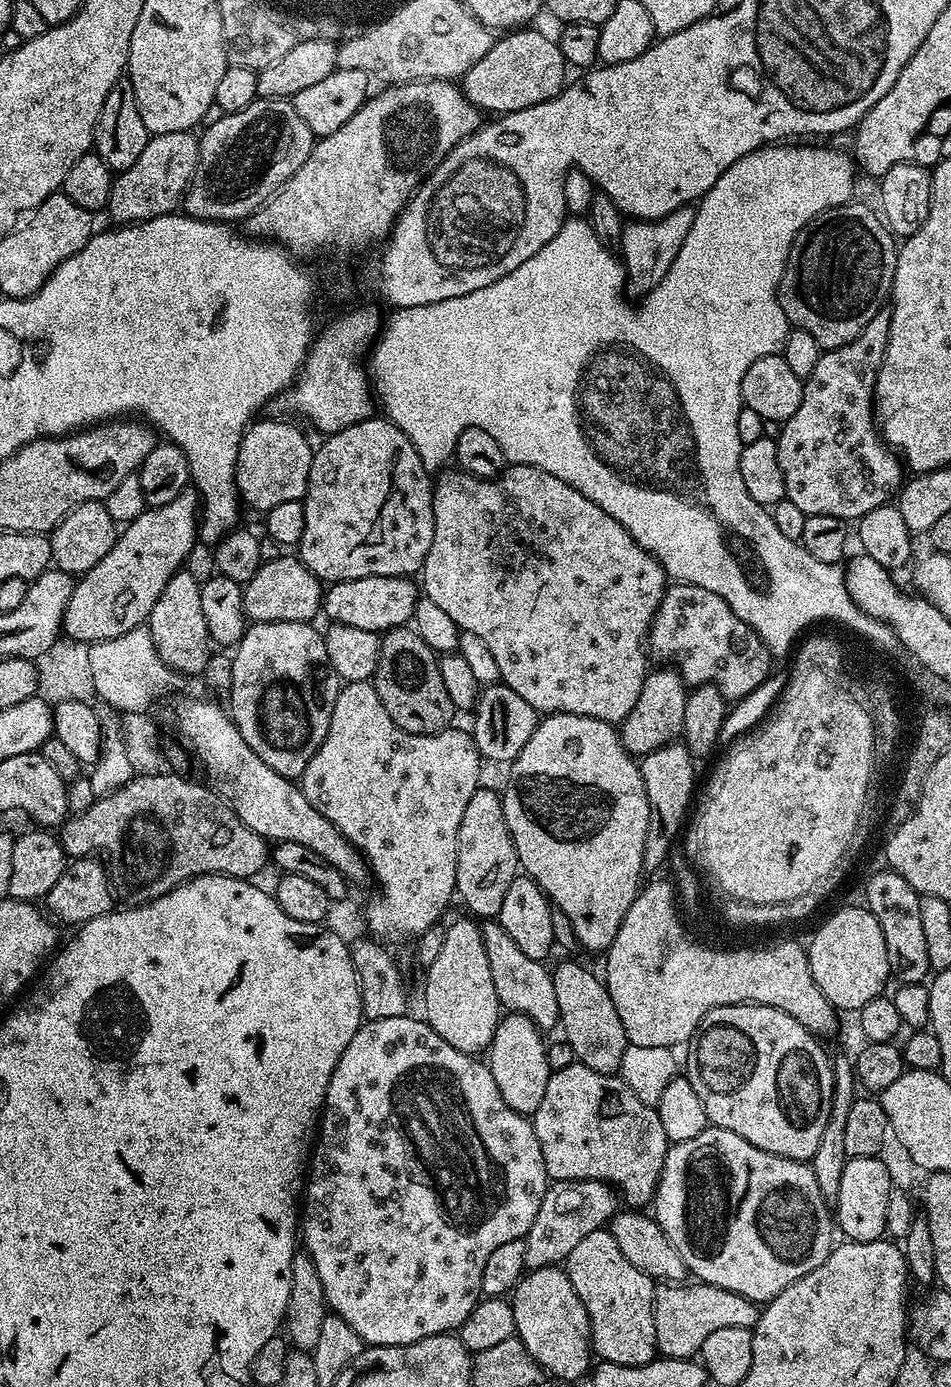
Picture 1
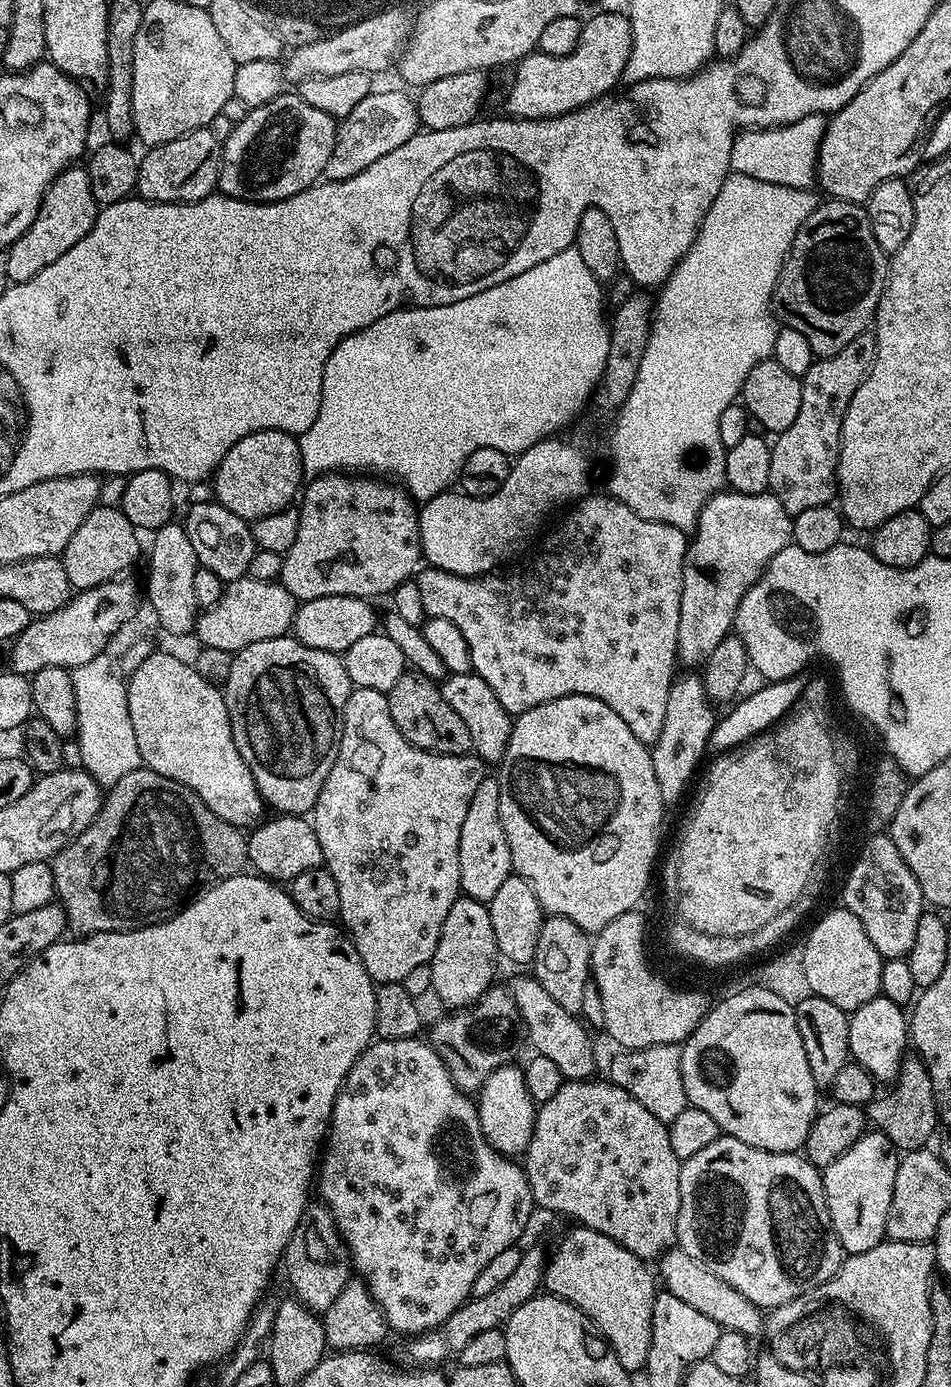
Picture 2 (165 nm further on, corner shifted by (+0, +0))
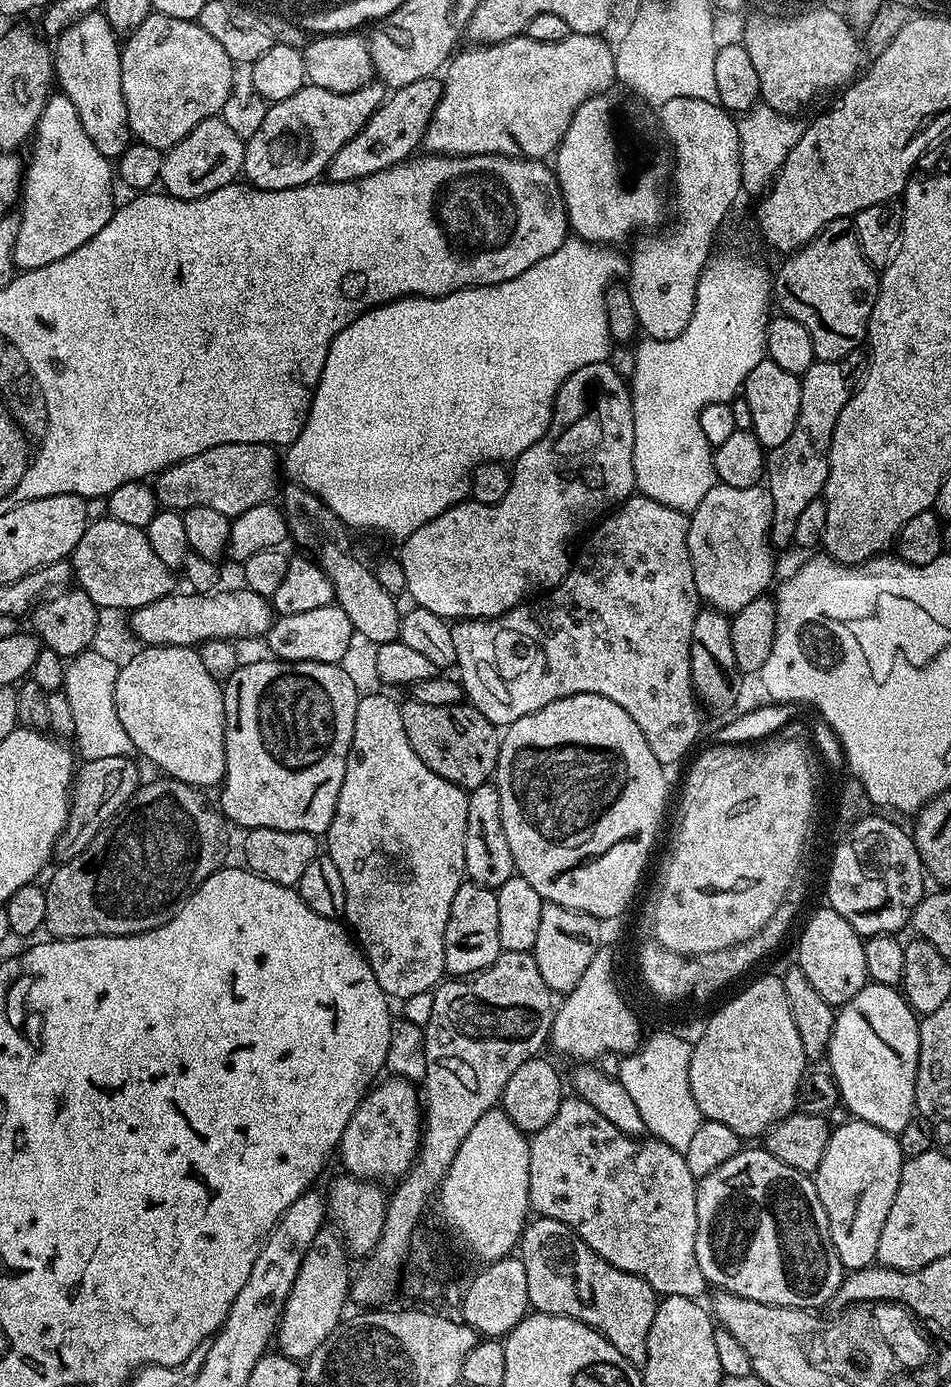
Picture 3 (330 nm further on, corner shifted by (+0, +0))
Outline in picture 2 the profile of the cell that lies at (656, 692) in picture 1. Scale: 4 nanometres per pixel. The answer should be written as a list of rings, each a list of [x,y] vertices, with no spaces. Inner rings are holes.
[[[721,490],[712,496],[700,512],[696,527],[688,541],[688,552],[684,556],[682,570],[682,610],[678,622],[678,650],[676,655],[679,663],[703,665],[704,661],[714,654],[718,642],[722,642],[733,631],[736,623],[736,611],[742,602],[747,588],[766,570],[766,566],[777,554],[792,544],[792,516],[778,502],[771,491],[762,494],[742,494],[731,490]]]

